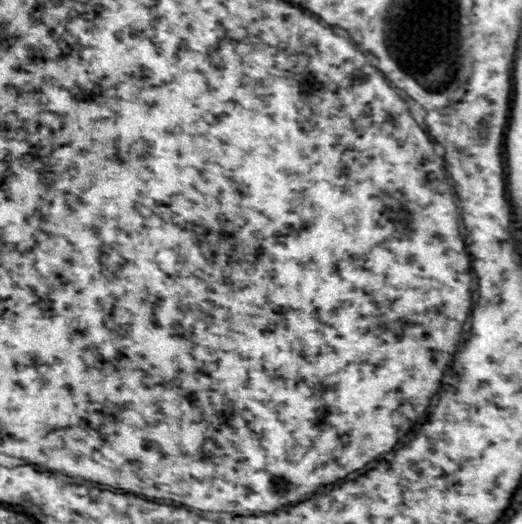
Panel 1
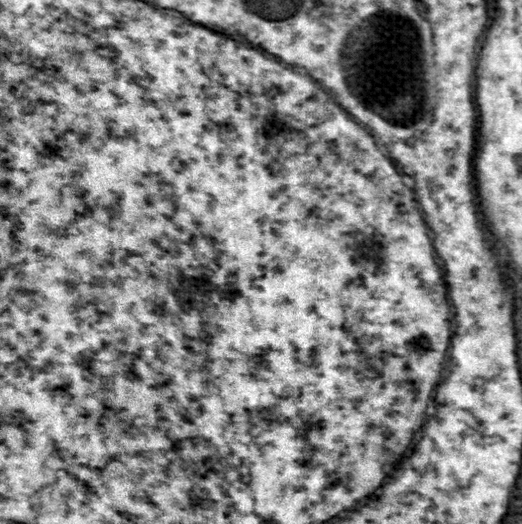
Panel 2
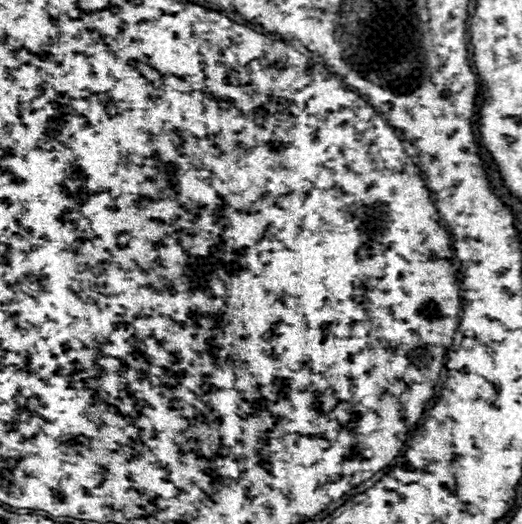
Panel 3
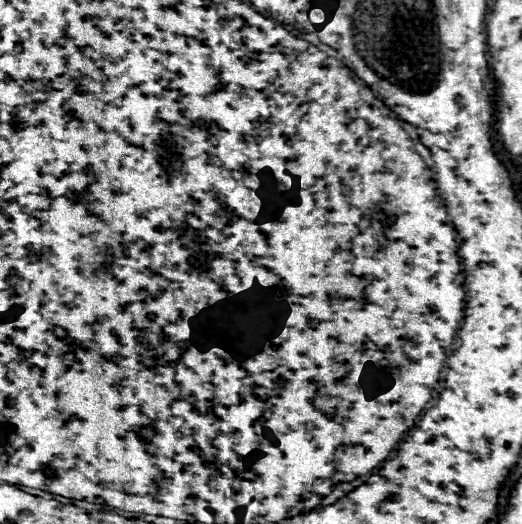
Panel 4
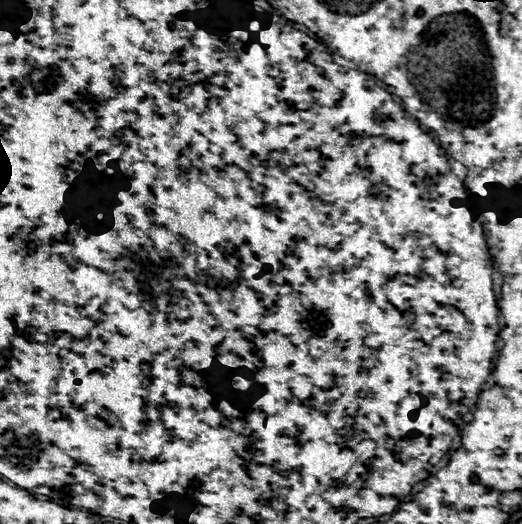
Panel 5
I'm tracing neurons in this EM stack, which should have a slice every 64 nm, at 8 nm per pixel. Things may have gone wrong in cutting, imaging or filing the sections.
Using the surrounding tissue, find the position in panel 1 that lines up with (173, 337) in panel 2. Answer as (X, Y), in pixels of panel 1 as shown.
(195, 289)

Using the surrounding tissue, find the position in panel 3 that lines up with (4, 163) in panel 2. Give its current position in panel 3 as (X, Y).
(5, 151)

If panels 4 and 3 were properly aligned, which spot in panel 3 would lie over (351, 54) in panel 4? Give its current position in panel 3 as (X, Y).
(334, 59)

